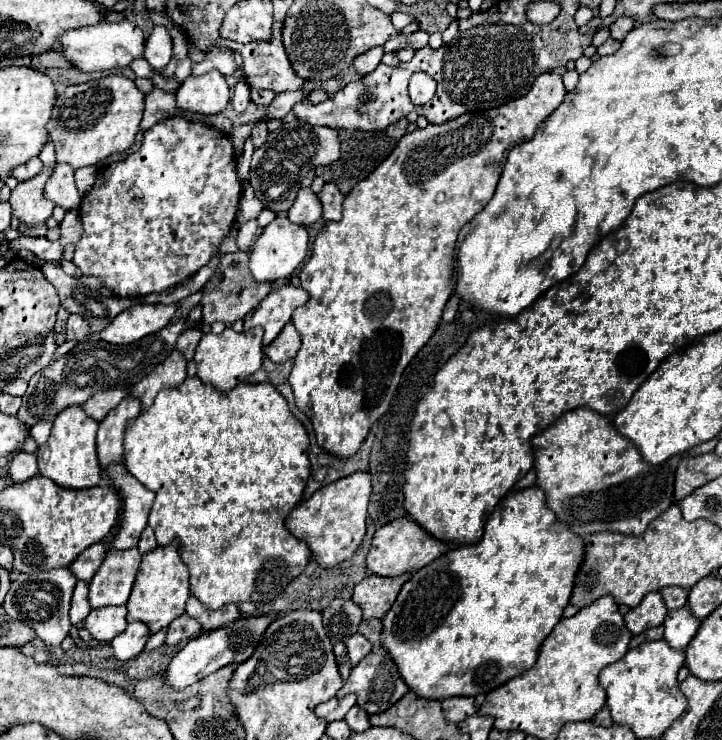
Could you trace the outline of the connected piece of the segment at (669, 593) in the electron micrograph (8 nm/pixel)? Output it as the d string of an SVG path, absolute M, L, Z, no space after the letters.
M668 586L668 588L662 588L660 590L662 598L664 598L664 604L668 610L678 610L678 608L684 608L686 606L686 600L688 600L688 590L684 588L678 588L678 586Z

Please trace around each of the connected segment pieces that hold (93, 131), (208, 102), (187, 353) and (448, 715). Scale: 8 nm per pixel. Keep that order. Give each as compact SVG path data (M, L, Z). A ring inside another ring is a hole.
M114 74L78 86L68 86L56 98L52 118L48 122L50 140L56 146L56 160L72 168L94 166L110 154L124 152L134 144L144 114L144 94L134 80Z
M218 70L204 76L190 76L176 92L176 104L182 110L200 114L218 114L230 102L230 86Z
M190 328L190 330L186 330L186 332L178 338L176 350L184 354L186 362L190 362L190 360L194 358L194 350L196 350L196 344L198 344L200 336L202 336L202 332L200 332L198 328Z
M466 696L446 698L446 700L442 700L442 712L444 712L444 718L446 718L448 722L460 724L460 722L466 720L468 716L476 714L474 698L466 698Z

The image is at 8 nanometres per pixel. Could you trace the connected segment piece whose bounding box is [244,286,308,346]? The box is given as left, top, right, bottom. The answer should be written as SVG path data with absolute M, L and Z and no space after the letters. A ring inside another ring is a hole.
M282 286L272 290L260 306L244 318L244 326L262 326L264 328L264 346L268 346L286 326L292 312L308 300L308 294L302 288Z

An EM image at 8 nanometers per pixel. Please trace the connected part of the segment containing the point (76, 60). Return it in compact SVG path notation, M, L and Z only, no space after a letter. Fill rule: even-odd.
M104 22L90 28L78 28L64 32L60 36L60 46L64 50L64 56L80 70L84 72L100 72L110 68L128 68L134 60L144 58L144 36L142 30L128 22Z

